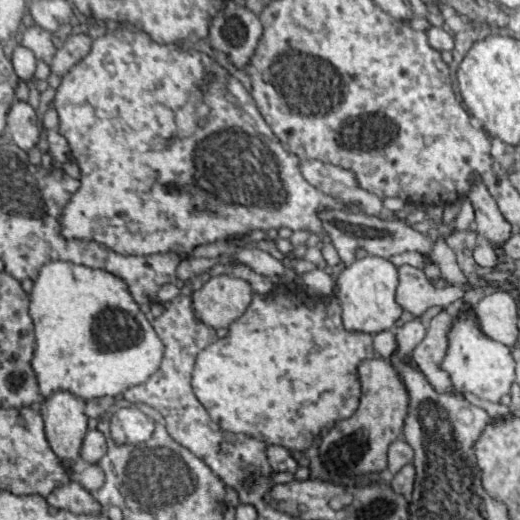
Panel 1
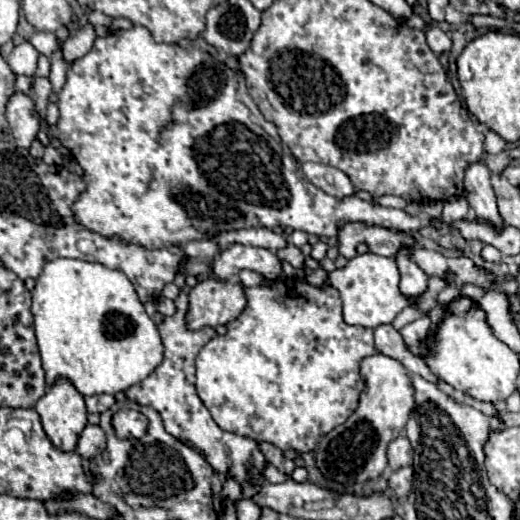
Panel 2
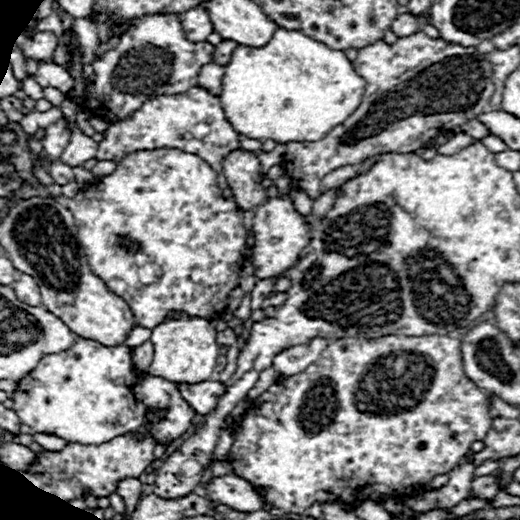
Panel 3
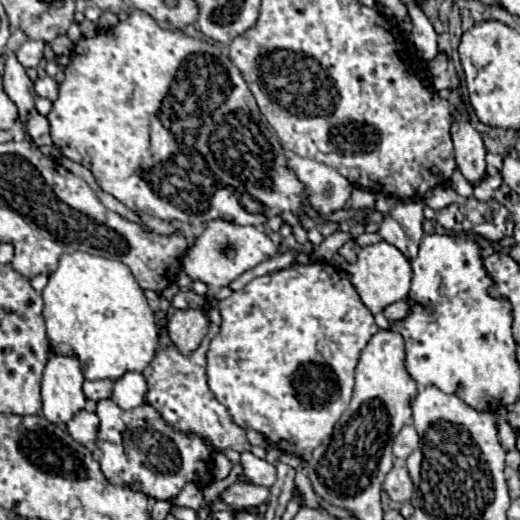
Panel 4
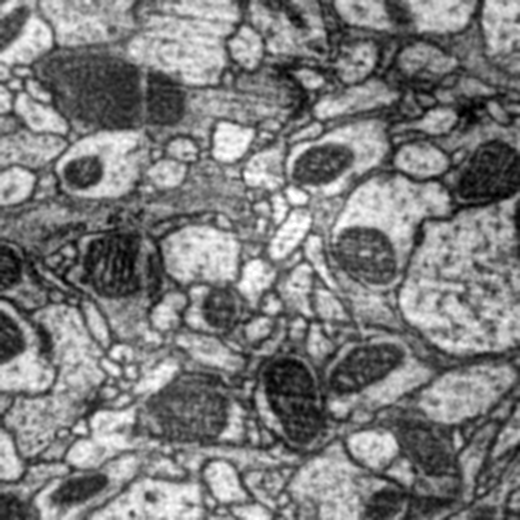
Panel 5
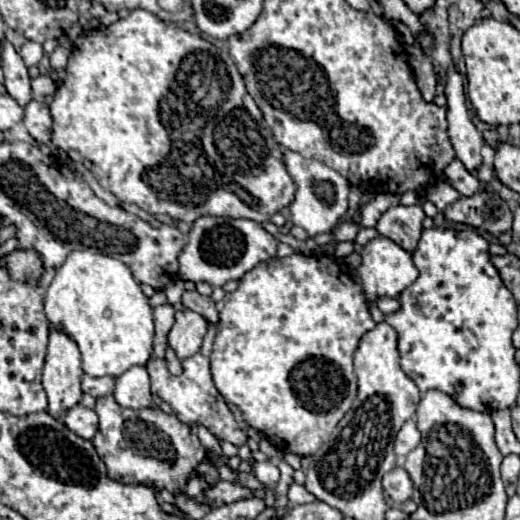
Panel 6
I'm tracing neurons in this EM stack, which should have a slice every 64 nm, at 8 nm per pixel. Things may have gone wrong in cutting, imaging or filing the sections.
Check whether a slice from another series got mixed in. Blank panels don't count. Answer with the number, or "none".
5

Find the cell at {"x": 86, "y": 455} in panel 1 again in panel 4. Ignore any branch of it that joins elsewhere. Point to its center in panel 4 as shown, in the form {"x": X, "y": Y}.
{"x": 84, "y": 427}

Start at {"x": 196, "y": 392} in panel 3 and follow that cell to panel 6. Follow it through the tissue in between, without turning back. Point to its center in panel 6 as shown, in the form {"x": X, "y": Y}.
{"x": 402, "y": 224}

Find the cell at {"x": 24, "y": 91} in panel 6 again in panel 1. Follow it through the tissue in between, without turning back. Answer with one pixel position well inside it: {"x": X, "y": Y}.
{"x": 22, "y": 118}

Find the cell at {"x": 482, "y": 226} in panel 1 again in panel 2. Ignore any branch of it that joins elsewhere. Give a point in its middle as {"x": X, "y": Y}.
{"x": 479, "y": 193}

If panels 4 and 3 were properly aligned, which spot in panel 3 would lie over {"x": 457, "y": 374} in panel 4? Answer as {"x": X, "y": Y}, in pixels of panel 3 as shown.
{"x": 63, "y": 374}

